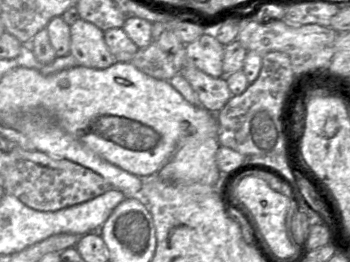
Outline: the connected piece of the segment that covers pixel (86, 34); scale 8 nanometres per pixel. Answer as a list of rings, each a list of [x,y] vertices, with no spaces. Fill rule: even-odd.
[[[82,18],[70,26],[70,53],[79,65],[104,69],[116,62],[105,40],[104,31]]]

